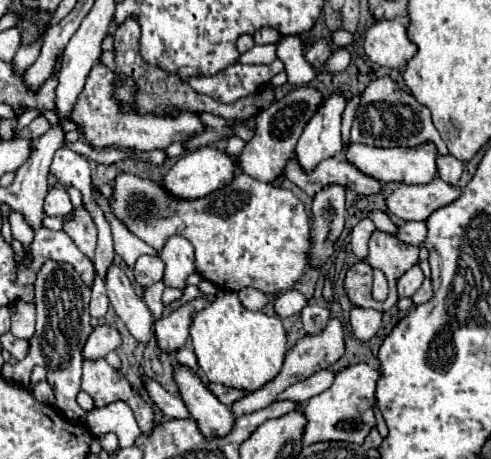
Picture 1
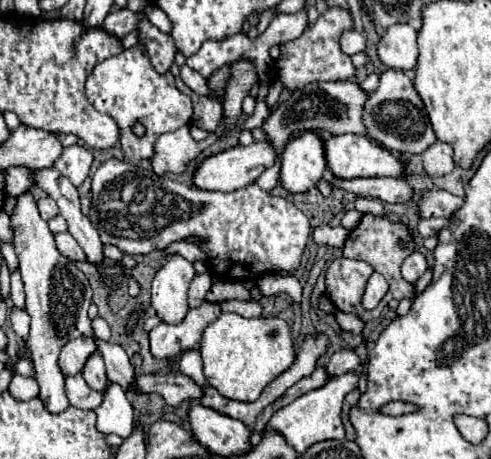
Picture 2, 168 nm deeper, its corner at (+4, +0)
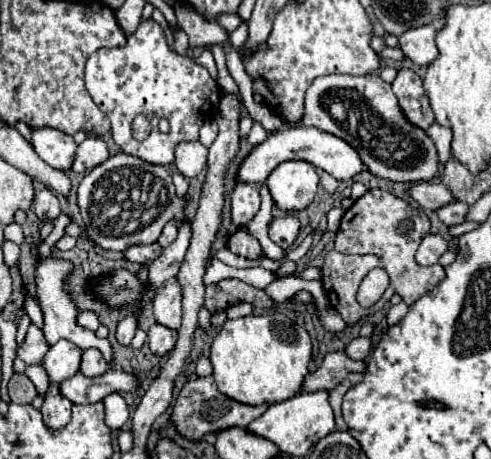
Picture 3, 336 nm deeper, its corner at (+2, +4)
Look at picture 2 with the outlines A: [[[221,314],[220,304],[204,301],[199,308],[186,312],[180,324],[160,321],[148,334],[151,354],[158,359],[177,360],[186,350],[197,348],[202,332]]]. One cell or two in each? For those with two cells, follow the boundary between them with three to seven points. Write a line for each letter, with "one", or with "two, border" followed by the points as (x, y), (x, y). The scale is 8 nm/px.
A: one

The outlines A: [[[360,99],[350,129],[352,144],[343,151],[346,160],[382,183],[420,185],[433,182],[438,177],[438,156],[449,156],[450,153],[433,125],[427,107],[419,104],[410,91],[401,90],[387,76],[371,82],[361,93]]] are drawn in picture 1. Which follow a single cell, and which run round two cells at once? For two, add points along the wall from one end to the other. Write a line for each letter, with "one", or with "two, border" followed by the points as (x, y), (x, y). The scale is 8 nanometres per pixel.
A: two, border (352, 143), (393, 147), (431, 142), (439, 154)

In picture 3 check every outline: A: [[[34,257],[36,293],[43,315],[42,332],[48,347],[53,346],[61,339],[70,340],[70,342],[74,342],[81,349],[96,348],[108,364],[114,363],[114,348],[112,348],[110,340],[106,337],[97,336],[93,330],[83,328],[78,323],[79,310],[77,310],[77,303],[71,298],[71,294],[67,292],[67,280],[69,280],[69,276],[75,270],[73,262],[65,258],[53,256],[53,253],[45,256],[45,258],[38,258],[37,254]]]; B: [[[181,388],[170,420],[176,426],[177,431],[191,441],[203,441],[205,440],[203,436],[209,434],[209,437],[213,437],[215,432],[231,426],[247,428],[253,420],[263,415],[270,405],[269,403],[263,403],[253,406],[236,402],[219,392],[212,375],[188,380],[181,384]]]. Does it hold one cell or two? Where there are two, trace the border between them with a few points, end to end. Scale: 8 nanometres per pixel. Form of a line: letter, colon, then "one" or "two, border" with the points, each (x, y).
A: one
B: one

